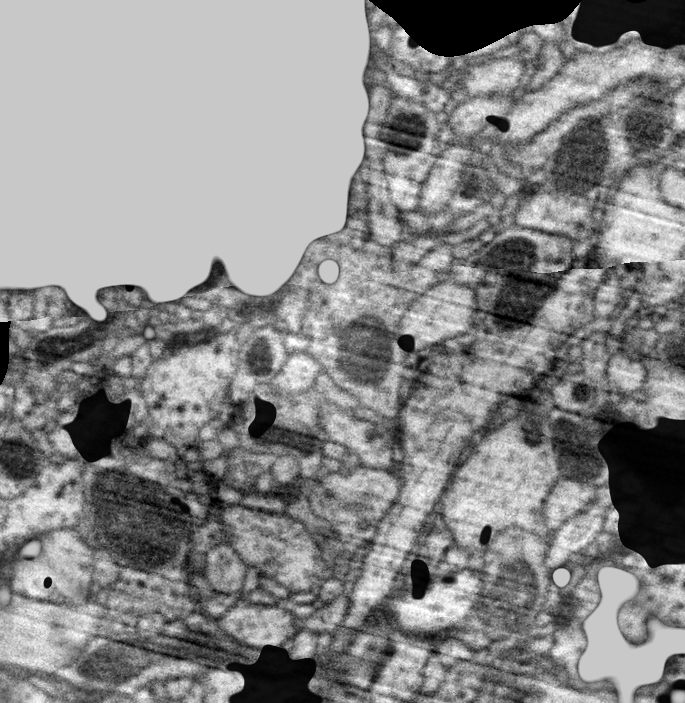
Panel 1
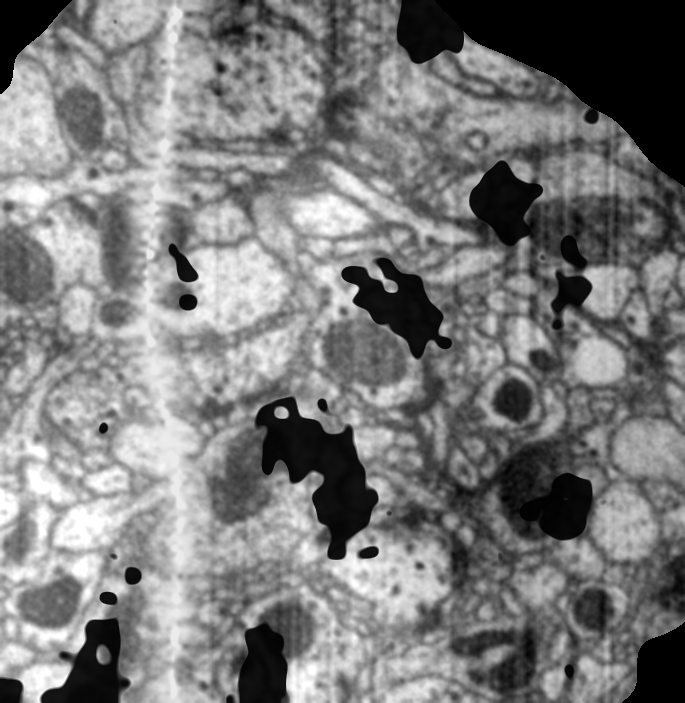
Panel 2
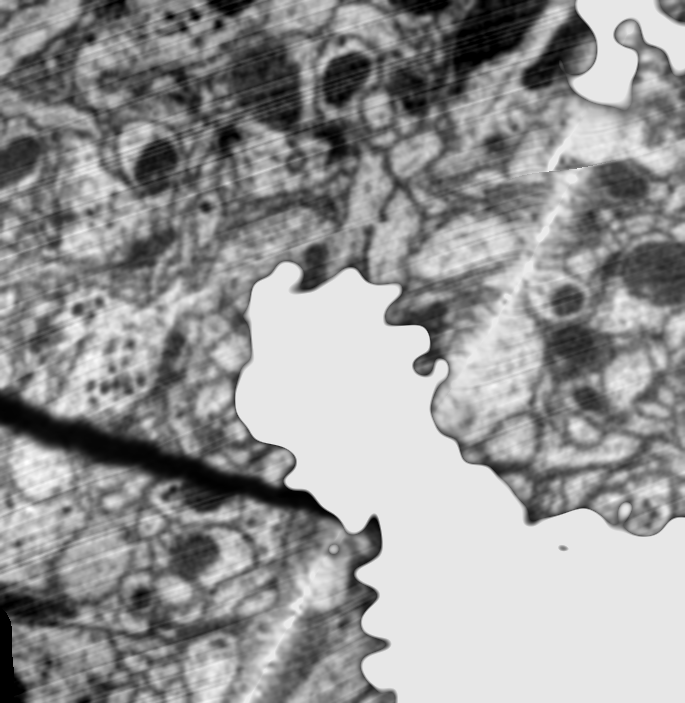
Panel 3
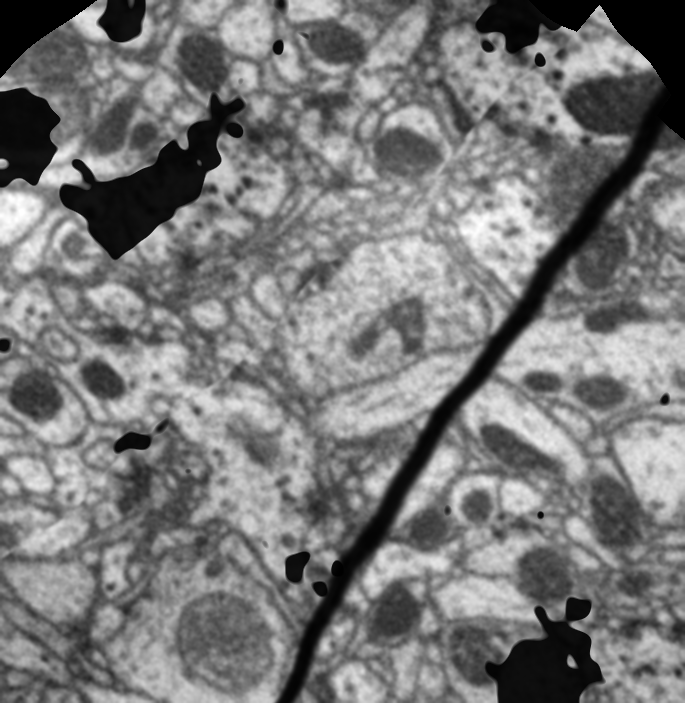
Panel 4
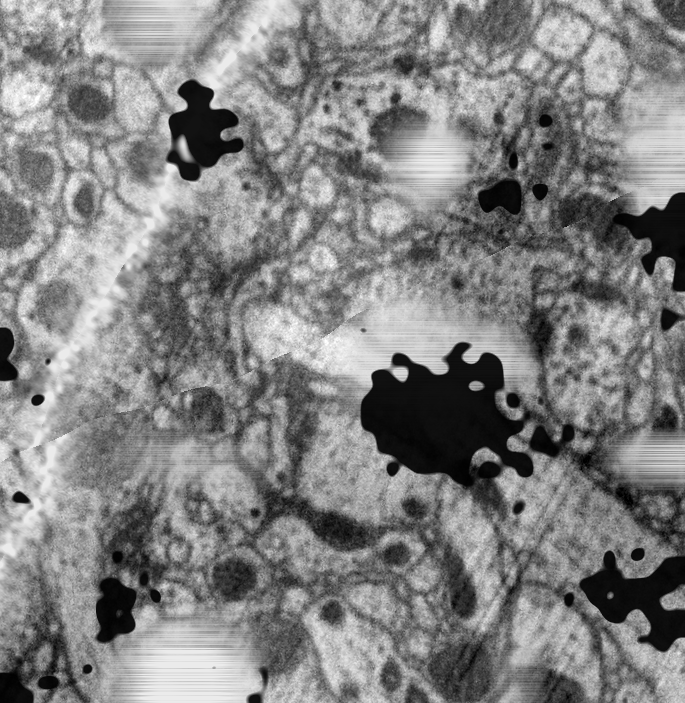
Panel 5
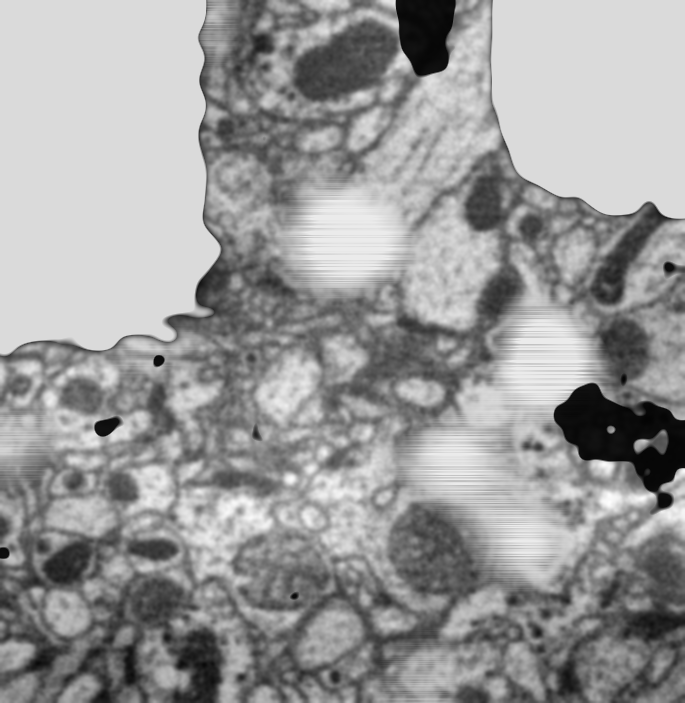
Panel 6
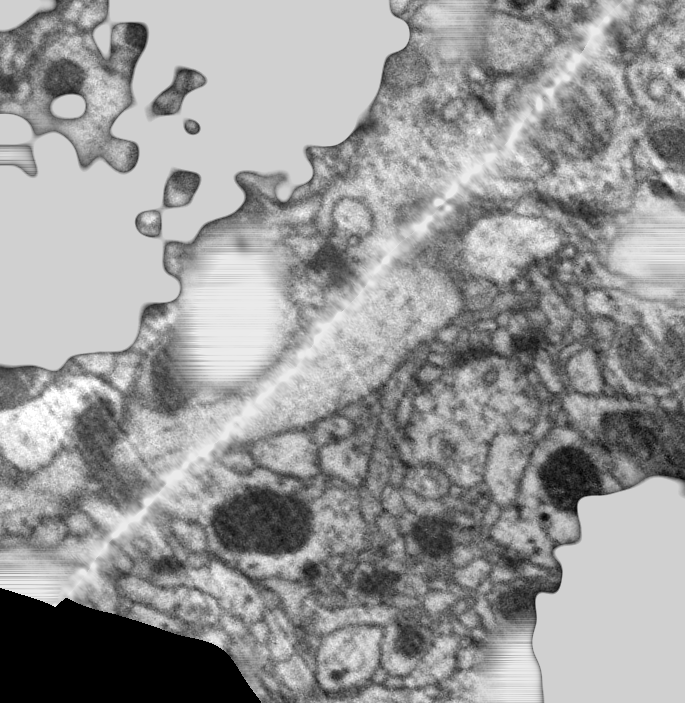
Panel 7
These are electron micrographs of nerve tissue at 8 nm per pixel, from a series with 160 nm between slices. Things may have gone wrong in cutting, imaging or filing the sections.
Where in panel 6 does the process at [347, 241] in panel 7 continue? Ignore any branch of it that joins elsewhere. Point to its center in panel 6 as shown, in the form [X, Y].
[429, 394]

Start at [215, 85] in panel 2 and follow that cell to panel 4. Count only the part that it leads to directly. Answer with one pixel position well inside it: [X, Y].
[357, 692]

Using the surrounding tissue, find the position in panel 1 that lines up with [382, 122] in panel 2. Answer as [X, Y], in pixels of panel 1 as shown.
[500, 687]

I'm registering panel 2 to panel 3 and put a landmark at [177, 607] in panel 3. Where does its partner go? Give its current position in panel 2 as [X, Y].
[602, 348]

